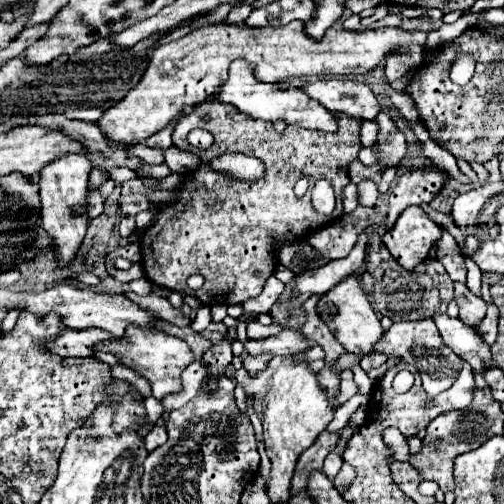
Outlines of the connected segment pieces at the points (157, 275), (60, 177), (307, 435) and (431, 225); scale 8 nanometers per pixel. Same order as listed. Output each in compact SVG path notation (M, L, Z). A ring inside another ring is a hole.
M209 99L201 105L197 105L191 113L183 113L175 125L173 131L173 145L195 153L199 159L203 159L203 167L197 167L195 171L189 171L183 175L183 183L179 185L177 191L177 201L167 203L167 205L153 205L151 209L155 211L151 227L147 227L141 233L141 267L145 273L145 279L157 287L165 287L169 291L179 291L185 295L197 297L203 305L235 305L235 303L245 303L247 299L257 297L263 291L265 281L275 273L277 267L277 251L281 243L295 243L301 239L307 239L309 233L319 231L331 221L337 221L343 215L343 189L351 181L349 179L349 163L357 159L357 153L361 151L361 123L359 119L353 119L345 113L333 113L337 121L337 131L335 133L325 133L325 131L313 131L313 129L303 129L303 127L287 127L283 133L277 133L271 123L265 121L227 121L227 117L237 117L237 111L229 111L229 105L223 105L215 99ZM207 115L209 121L201 121L201 117ZM191 129L207 129L215 141L209 149L195 149L187 141L187 133ZM221 153L243 153L243 155L253 155L265 163L265 177L257 183L241 183L235 179L227 179L221 173L211 171L205 163ZM309 175L311 181L317 179L327 179L331 181L337 197L337 211L333 217L321 217L311 203L311 187L303 197L297 197L293 193L293 187L299 177ZM191 275L203 275L205 285L197 291L187 287L187 279Z
M67 153L41 169L39 197L41 197L41 227L53 237L57 247L57 261L61 267L69 265L75 257L89 223L87 215L87 181L91 173L91 161L85 153Z
M309 349L287 355L287 357L273 357L263 371L259 371L255 377L249 375L247 369L237 369L235 383L239 383L245 389L247 401L253 405L255 413L263 421L263 435L265 435L265 447L267 455L271 459L271 483L267 487L267 495L271 503L287 503L289 501L289 489L291 489L291 477L295 471L295 463L307 447L311 447L317 439L317 435L327 427L327 423L333 419L333 409L327 405L325 389L319 385L319 373L311 371L309 361L297 361L307 355Z
M415 205L399 215L391 233L383 235L385 247L405 269L415 269L423 263L439 239L441 227Z

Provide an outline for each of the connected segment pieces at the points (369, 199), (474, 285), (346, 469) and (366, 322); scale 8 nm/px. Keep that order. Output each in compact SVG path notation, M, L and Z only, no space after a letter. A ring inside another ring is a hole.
M363 179L359 183L359 203L371 207L375 201L377 201L377 185L371 179Z
M463 255L463 257L465 257L465 265L467 265L467 287L471 287L471 291L475 295L481 295L481 273L483 271L467 255Z
M344 462L333 483L337 490L339 489L339 491L341 491L342 489L340 492L342 493L345 489L347 489L347 487L349 487L349 485L351 485L354 478L355 470L351 467L351 465Z
M345 277L335 287L331 287L329 293L323 293L317 301L317 313L319 313L321 321L331 329L335 339L345 347L345 351L361 355L360 366L362 369L369 371L387 361L387 357L383 357L381 353L373 353L373 345L375 345L375 341L379 341L383 327L367 299L367 293L361 289L361 283L357 277Z

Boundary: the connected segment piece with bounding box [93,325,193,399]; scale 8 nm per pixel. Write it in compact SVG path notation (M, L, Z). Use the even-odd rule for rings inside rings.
M129 325L119 339L109 339L109 341L99 341L93 345L95 351L107 351L113 353L123 365L131 367L139 375L143 375L153 389L153 397L163 399L167 393L177 393L181 391L181 371L193 361L193 353L187 347L183 339L177 339L173 335L167 335L161 329L143 329L139 325Z

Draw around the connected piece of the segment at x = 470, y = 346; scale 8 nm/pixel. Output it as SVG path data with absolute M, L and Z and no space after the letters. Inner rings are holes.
M435 313L431 319L435 321L435 325L437 325L437 329L439 329L439 333L441 333L441 337L443 337L443 341L445 341L447 347L451 347L451 349L453 349L461 359L465 359L469 365L479 365L477 369L483 369L483 371L487 373L487 369L485 369L483 363L485 363L487 359L491 359L491 351L489 351L489 345L481 339L479 333L475 333L473 327L465 325L461 319L449 317L447 313Z

